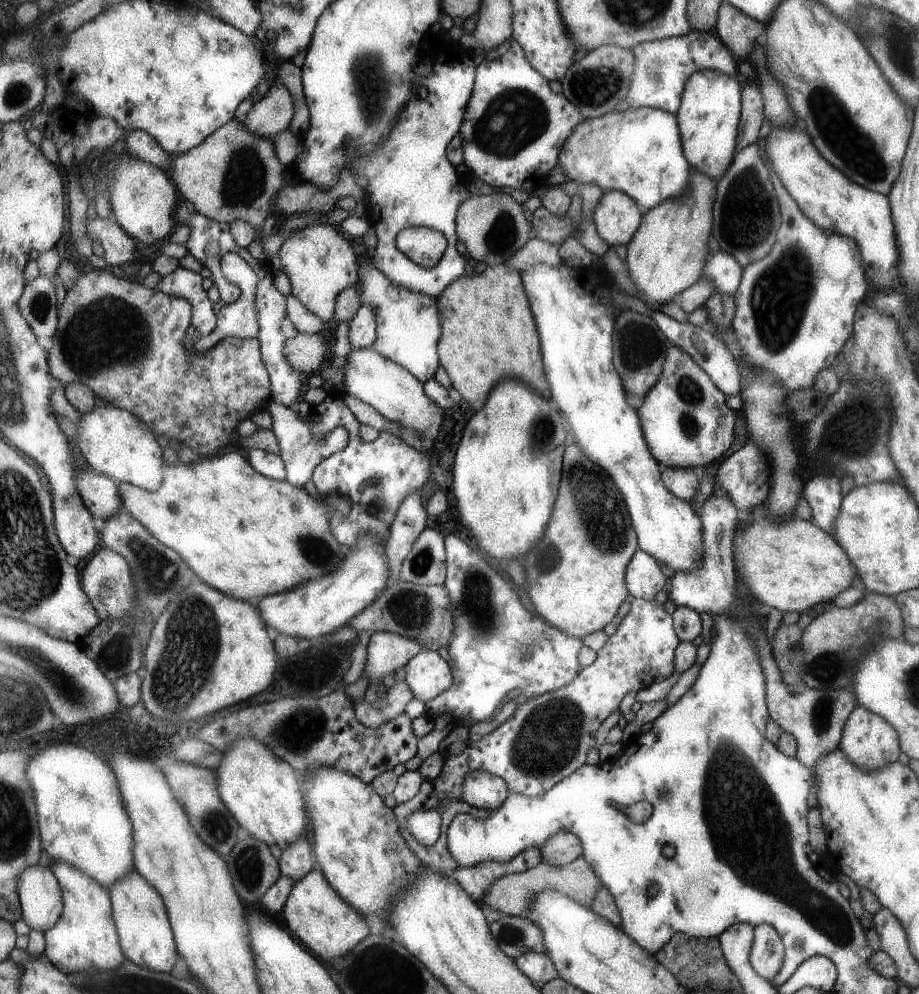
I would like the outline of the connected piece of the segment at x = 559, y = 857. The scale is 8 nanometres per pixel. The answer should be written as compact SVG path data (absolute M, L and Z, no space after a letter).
M561 831L541 848L544 862L556 867L570 865L580 856L584 856L584 844L579 835Z

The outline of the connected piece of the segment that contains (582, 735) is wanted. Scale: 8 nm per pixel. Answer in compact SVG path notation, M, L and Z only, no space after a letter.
M633 599L630 611L618 622L616 633L610 636L607 644L598 650L597 660L577 675L573 682L560 689L531 697L518 705L514 713L489 734L475 743L467 742L466 747L457 755L443 757L443 767L439 775L431 782L433 790L441 799L461 799L464 793L464 782L467 775L474 770L493 773L503 777L511 793L531 795L534 797L545 794L564 778L571 776L587 762L587 752L597 748L597 730L599 726L615 712L620 712L623 698L631 690L637 692L649 686L653 680L663 680L672 674L674 650L679 644L678 636L673 627L673 616L662 604L653 601Z

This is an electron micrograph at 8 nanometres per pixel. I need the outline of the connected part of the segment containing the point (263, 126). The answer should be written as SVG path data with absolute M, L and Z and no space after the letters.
M275 84L245 115L246 127L256 135L274 137L290 128L295 118L295 98L282 84Z

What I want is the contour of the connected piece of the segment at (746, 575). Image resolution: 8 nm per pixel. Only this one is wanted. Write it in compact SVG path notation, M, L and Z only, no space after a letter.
M757 512L755 515L755 522L734 531L732 546L735 574L739 574L739 579L748 588L750 595L759 602L769 609L776 608L783 614L793 610L807 612L815 604L830 602L841 590L850 586L856 574L855 567L847 558L846 551L826 531L815 526L811 520L804 521L795 516L786 519L785 523L773 523L765 517L759 518Z

